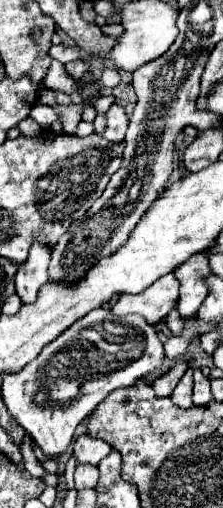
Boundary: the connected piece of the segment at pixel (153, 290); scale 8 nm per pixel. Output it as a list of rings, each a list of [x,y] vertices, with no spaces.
[[[168,273],[160,277],[160,281],[154,281],[142,293],[136,293],[136,295],[122,293],[110,311],[116,317],[126,317],[130,313],[136,313],[136,315],[142,315],[152,325],[160,323],[178,301],[178,287],[180,285],[174,273]]]

